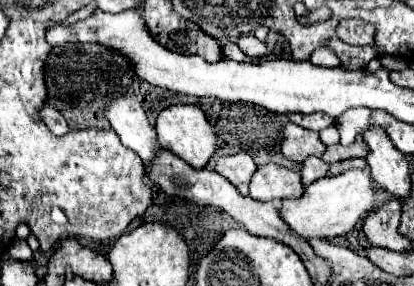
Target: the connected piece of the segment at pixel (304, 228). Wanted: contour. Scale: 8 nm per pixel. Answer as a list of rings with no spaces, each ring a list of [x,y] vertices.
[[[349,170],[339,176],[325,176],[305,188],[297,200],[281,202],[281,218],[303,238],[335,238],[347,234],[359,220],[363,220],[375,202],[375,188],[371,186],[371,174],[367,170]]]

